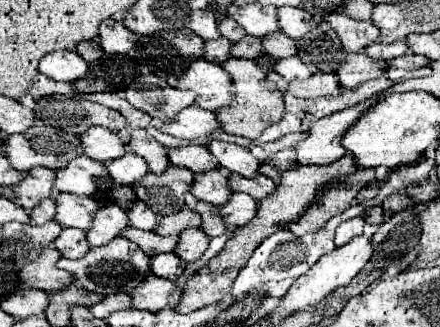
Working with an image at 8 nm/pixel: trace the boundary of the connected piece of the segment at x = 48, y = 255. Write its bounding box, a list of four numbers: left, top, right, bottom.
[18,248,74,292]

